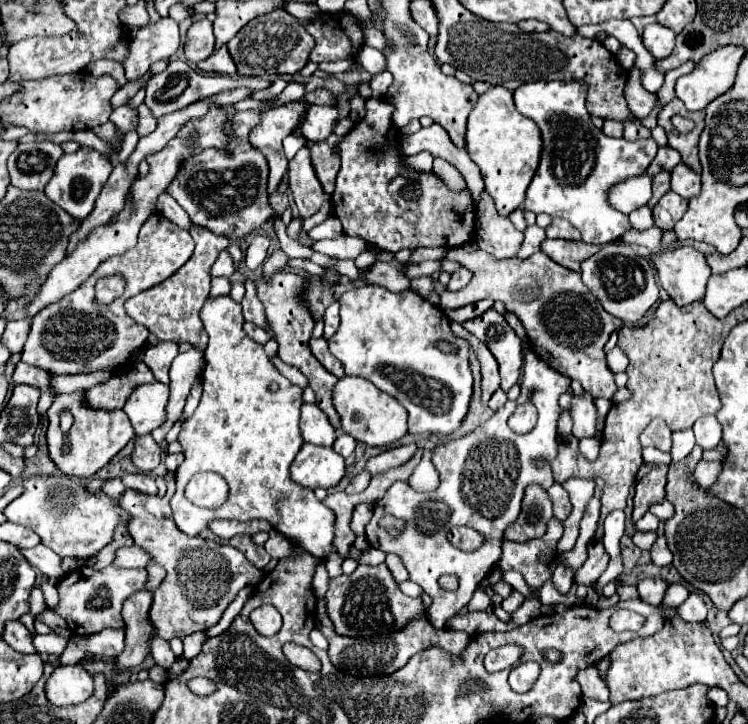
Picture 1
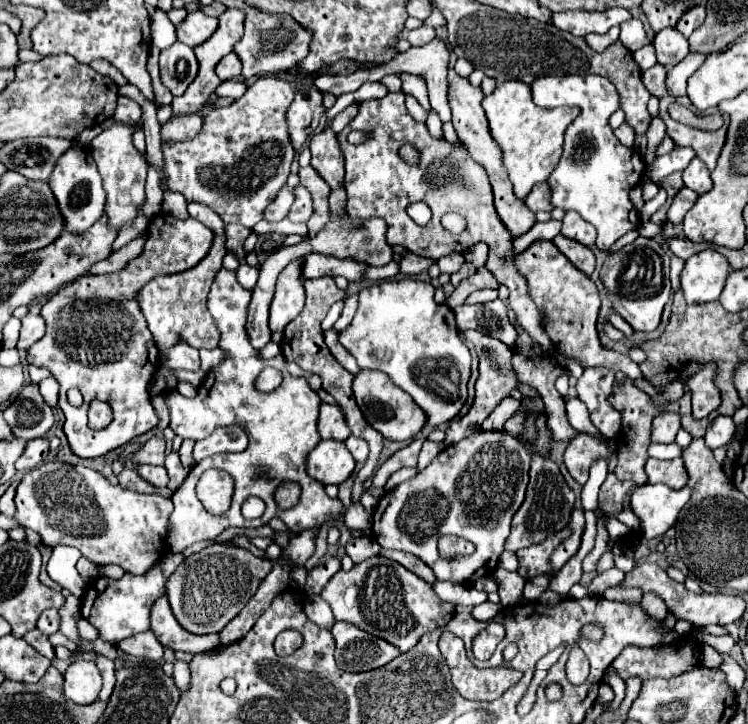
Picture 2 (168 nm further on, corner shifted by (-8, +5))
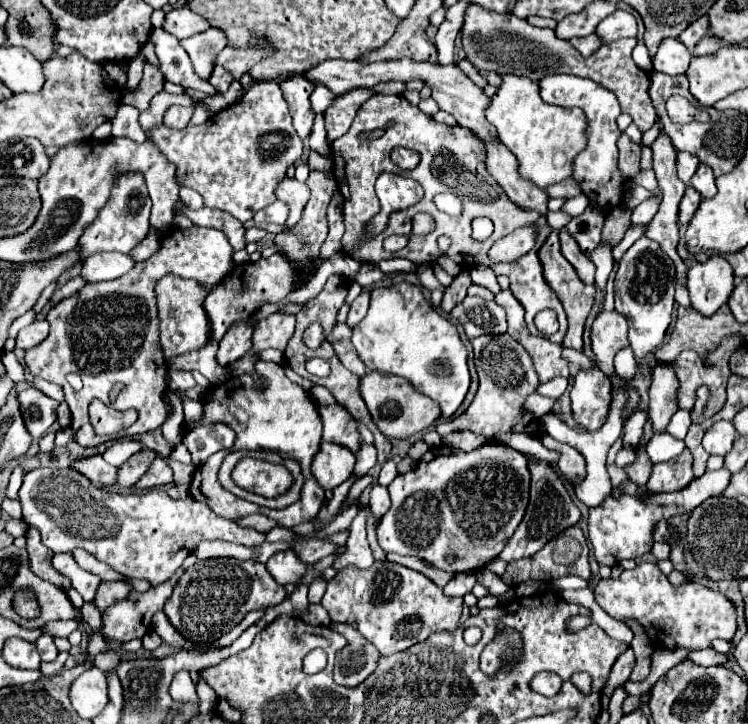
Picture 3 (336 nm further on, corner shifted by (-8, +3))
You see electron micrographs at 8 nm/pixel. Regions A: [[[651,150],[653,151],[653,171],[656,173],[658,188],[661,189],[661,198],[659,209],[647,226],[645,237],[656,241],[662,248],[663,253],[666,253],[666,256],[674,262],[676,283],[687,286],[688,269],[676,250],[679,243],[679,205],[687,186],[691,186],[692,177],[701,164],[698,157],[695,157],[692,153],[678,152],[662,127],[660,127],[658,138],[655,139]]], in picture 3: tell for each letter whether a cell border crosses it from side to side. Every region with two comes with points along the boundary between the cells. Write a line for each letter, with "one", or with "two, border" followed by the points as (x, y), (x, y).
A: two, border (678, 152), (675, 161), (676, 174), (686, 186)

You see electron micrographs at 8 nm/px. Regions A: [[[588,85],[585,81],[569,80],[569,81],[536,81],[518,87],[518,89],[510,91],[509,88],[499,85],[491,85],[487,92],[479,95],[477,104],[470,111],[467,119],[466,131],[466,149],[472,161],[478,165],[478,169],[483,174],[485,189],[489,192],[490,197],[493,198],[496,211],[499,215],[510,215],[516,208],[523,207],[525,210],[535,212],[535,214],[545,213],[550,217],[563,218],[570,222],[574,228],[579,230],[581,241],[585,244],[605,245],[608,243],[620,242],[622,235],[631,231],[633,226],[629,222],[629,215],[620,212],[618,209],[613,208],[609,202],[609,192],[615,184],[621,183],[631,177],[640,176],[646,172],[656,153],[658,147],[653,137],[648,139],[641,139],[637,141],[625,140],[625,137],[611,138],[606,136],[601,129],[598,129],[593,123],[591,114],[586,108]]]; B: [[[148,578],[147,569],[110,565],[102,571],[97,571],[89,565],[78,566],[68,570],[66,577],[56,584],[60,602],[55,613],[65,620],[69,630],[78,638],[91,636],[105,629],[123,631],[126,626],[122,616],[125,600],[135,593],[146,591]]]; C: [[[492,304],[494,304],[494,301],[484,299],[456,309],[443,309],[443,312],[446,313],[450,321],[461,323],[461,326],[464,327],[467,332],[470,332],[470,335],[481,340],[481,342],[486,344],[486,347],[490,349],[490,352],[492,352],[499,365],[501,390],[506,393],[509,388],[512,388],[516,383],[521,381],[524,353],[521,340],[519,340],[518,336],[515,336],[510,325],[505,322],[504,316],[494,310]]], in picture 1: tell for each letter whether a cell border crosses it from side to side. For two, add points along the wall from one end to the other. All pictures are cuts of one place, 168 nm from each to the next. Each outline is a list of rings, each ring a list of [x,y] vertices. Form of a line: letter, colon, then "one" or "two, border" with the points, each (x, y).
A: two, border (513, 91), (515, 107), (537, 125), (542, 140), (538, 165), (524, 194), (522, 205)
B: one
C: two, border (491, 307), (476, 316), (461, 323)

